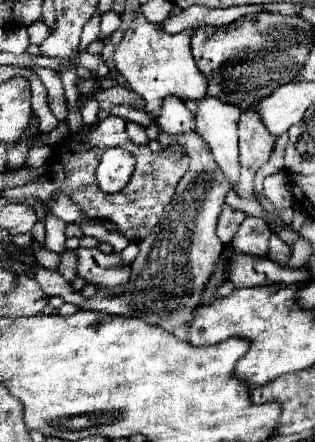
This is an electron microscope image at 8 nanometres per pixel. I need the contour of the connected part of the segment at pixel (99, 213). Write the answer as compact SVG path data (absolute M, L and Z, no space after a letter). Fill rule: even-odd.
M107 117L105 121L97 123L95 127L85 127L79 133L71 135L69 139L61 141L55 147L53 155L49 157L49 179L59 187L61 193L65 193L81 209L81 213L87 219L109 221L129 241L143 241L143 237L147 237L155 229L157 221L161 219L163 207L173 197L177 183L181 181L181 177L187 171L189 157L179 147L167 147L159 153L153 153L151 149L147 149L143 145L135 145L133 141L129 141L125 125L124 119ZM111 147L127 149L135 157L137 163L135 163L129 185L119 193L105 195L105 193L101 193L101 189L97 189L95 169L99 165L101 153Z

